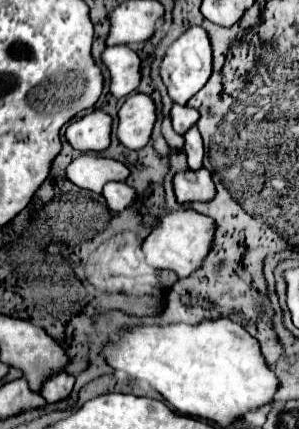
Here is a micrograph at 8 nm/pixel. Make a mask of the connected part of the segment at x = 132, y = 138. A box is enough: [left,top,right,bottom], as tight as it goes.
[118,94,156,150]

